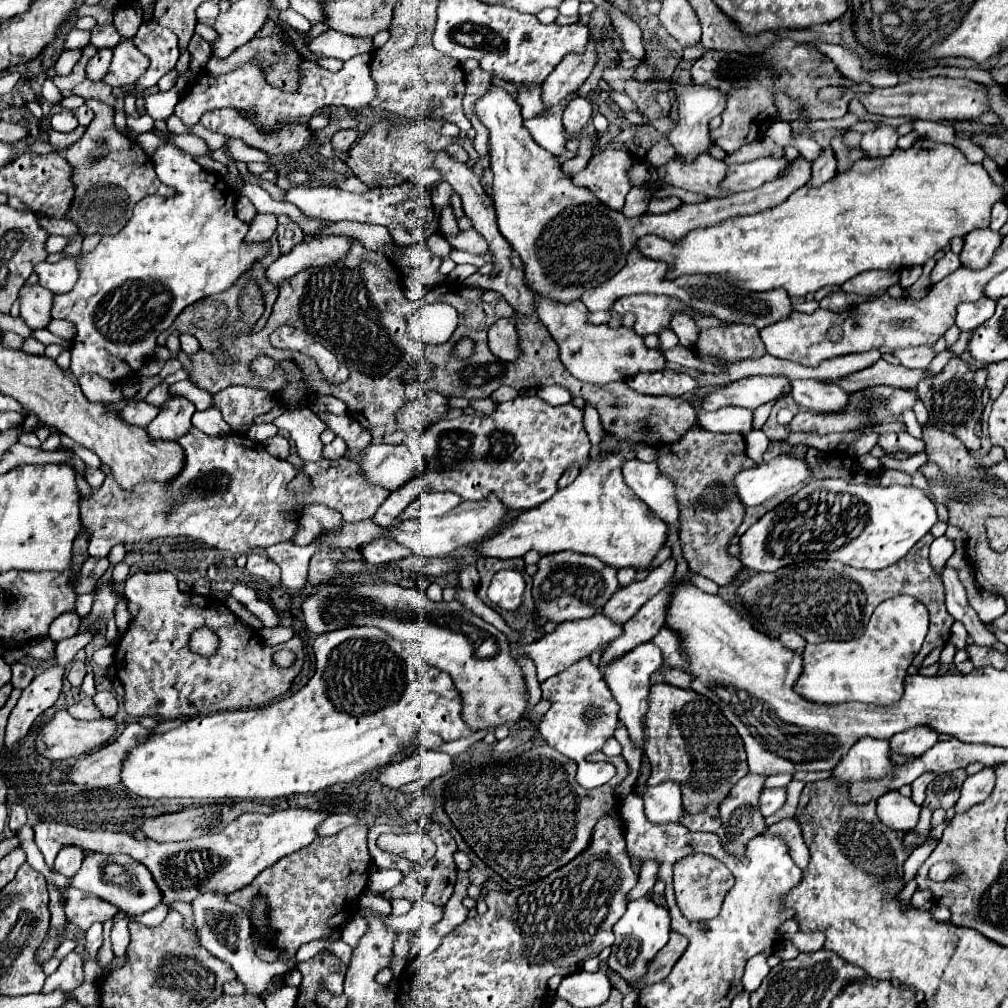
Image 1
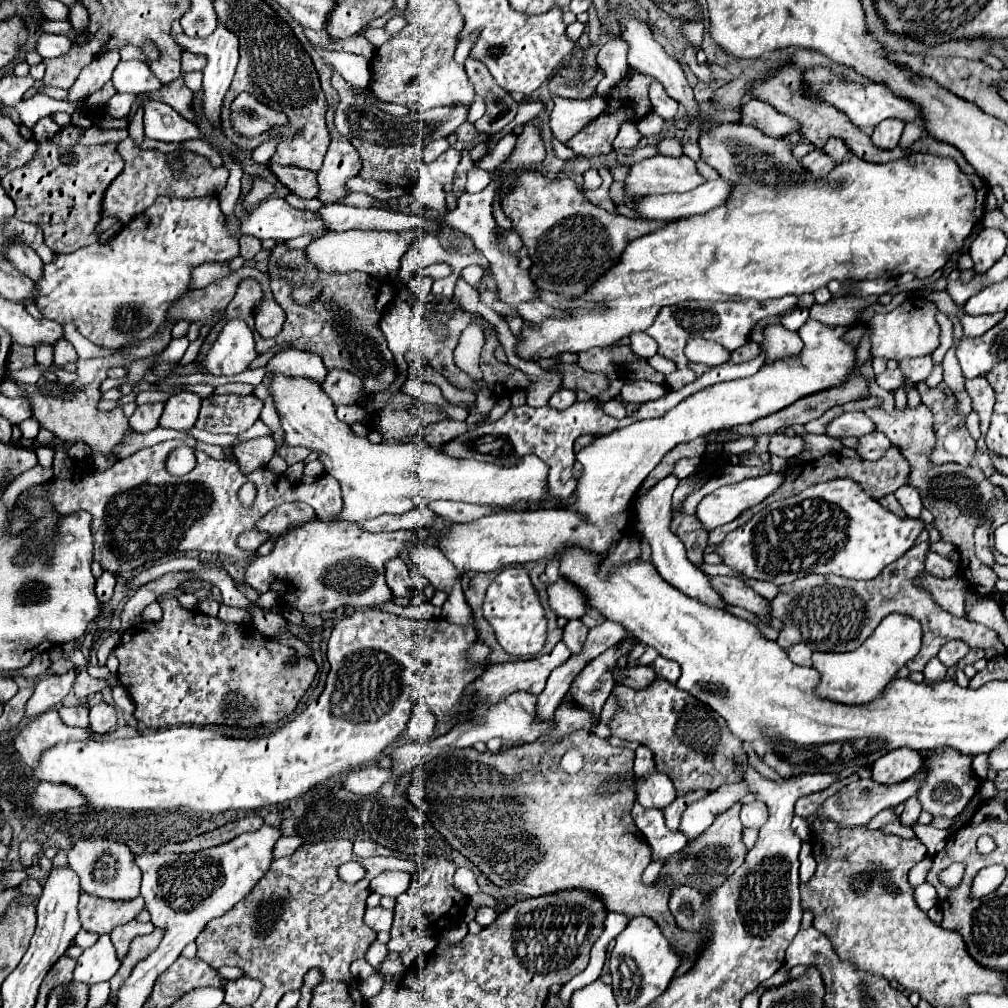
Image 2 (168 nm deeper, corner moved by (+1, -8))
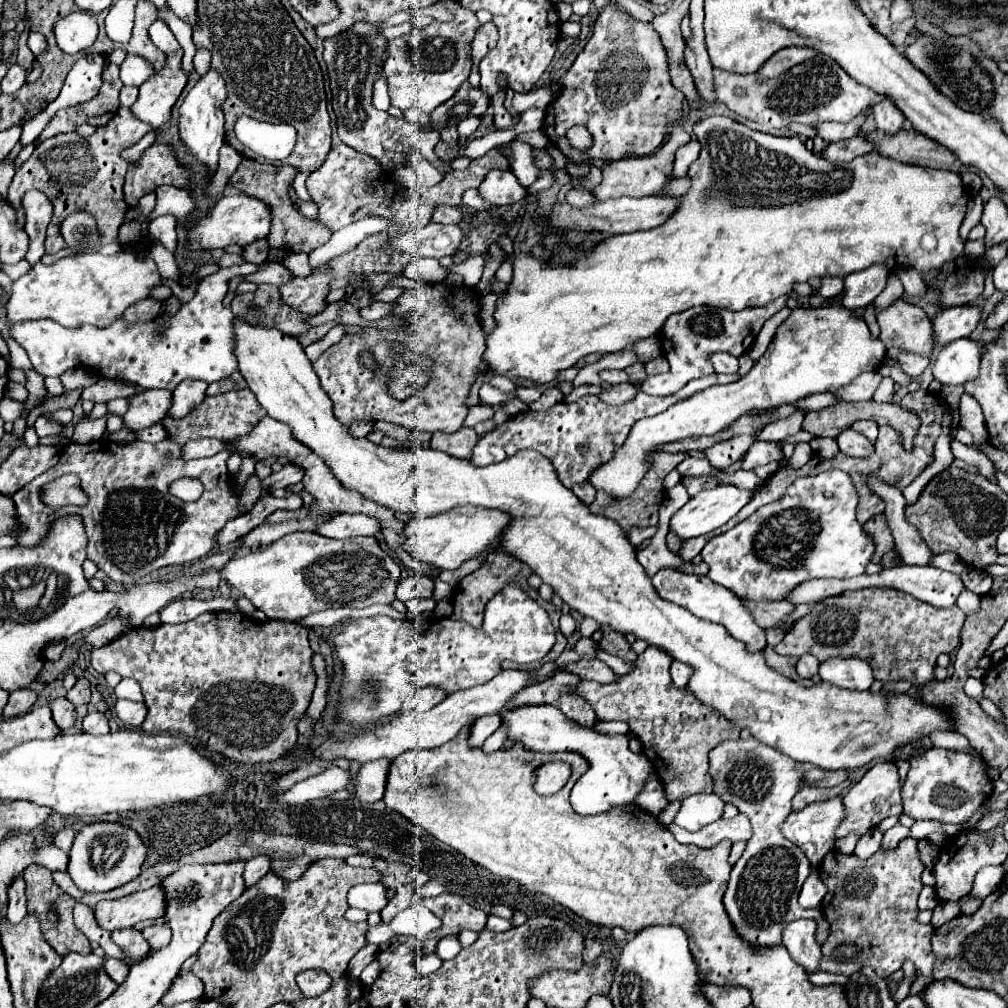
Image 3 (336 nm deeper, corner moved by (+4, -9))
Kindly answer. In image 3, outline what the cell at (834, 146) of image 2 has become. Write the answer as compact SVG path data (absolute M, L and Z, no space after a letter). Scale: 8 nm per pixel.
M861 113L859 117L855 117L849 123L827 123L827 125L819 125L815 129L817 129L819 137L823 137L829 143L835 143L835 141L843 141L843 139L851 139L851 137L859 135L865 119L867 119L867 113Z

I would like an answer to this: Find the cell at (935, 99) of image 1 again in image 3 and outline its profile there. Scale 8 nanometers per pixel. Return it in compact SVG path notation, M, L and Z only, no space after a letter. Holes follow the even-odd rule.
M817 55L805 63L795 65L791 71L781 73L769 81L759 81L759 73L755 75L729 75L713 69L717 99L725 103L737 115L751 119L755 123L769 125L773 129L785 129L791 123L803 123L809 127L817 127L825 121L849 123L861 111L871 109L879 103L879 95L865 85L859 85L851 79L845 69L841 69L831 57ZM741 87L743 95L737 95L735 89Z

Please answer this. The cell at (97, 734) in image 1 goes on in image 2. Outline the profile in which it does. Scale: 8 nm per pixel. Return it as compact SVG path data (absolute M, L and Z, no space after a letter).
M50 710L38 718L34 718L30 724L26 724L18 736L14 738L14 746L22 760L34 768L34 764L40 762L42 752L60 744L60 742L82 742L82 740L92 740L96 732L90 728L72 728L66 726L58 710Z

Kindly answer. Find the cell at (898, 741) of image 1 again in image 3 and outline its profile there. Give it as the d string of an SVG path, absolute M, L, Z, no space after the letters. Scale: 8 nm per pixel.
M877 763L875 767L871 767L859 783L849 787L847 795L843 797L843 807L845 807L845 819L839 823L835 831L835 839L843 839L851 833L863 837L867 831L877 827L885 817L901 815L903 803L901 803L897 767L893 763Z

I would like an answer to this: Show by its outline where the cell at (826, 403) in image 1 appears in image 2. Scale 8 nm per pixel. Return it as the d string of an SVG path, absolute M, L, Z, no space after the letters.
M842 412L826 426L828 436L864 436L874 432L874 422L864 412Z

